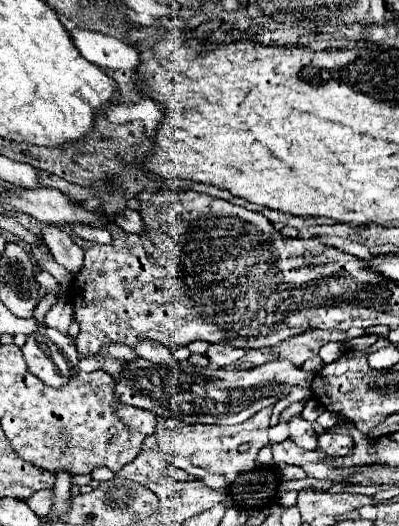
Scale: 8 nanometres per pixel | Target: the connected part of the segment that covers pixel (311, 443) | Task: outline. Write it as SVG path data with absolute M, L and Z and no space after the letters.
M294 415L288 421L288 429L290 429L290 439L304 447L304 449L318 449L318 441L316 441L316 431L312 427L310 421L306 421L302 415Z

